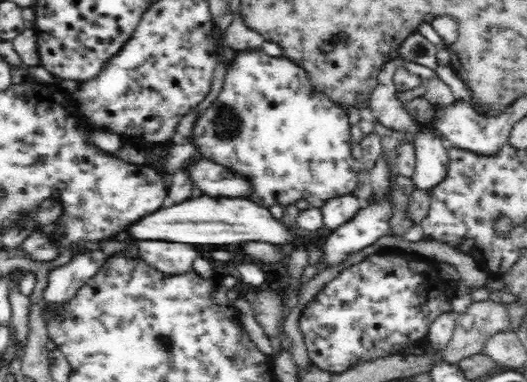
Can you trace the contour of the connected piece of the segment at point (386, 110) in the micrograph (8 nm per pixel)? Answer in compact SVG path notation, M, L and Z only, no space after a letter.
M391 59L378 72L378 83L376 89L373 89L369 95L366 115L376 123L402 130L404 132L402 136L406 138L406 142L411 143L414 139L414 134L417 132L418 124L410 119L404 104L398 97L399 91L395 86L393 75L400 63L401 59Z

